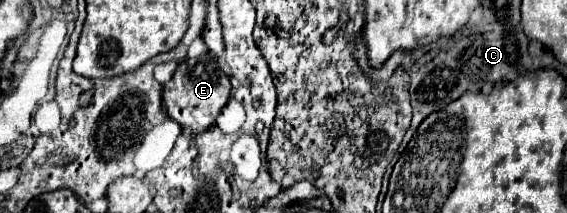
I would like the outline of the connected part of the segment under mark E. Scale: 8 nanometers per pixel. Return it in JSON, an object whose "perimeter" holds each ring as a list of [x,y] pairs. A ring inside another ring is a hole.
{"perimeter":[[[211,53],[199,55],[195,59],[185,59],[177,65],[173,77],[163,85],[163,103],[167,115],[177,121],[181,127],[191,129],[193,133],[201,133],[215,125],[217,115],[223,111],[231,95],[229,77],[217,63],[217,57]]]}

